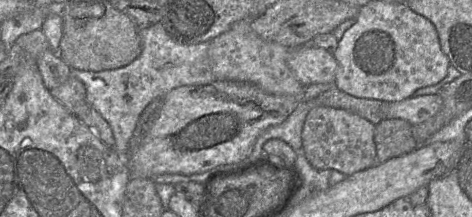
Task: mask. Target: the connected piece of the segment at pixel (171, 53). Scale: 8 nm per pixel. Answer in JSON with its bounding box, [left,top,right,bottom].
[71,22,215,158]

